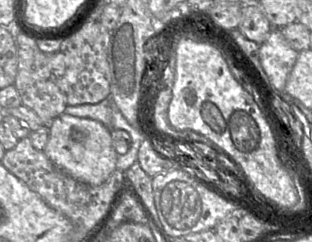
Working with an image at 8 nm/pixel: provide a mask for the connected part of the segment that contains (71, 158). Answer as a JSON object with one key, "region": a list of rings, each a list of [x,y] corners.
{"region":[[[63,113],[48,125],[48,141],[43,150],[49,160],[76,180],[98,186],[104,183],[115,171],[118,154],[112,146],[109,130],[100,122]]]}

